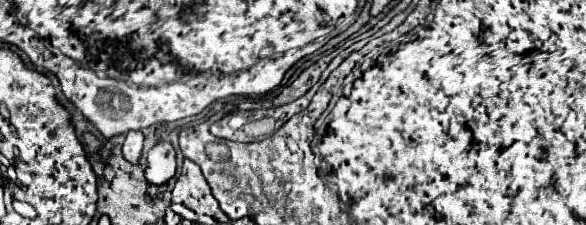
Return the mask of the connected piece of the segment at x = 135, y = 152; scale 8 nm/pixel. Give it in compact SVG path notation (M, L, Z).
M129 132L123 144L123 156L131 164L139 164L143 150L143 134L141 132Z

